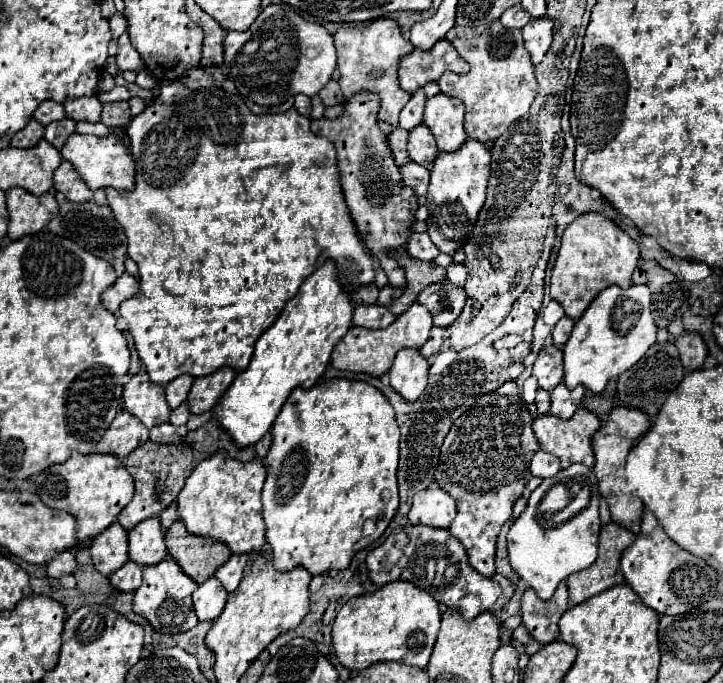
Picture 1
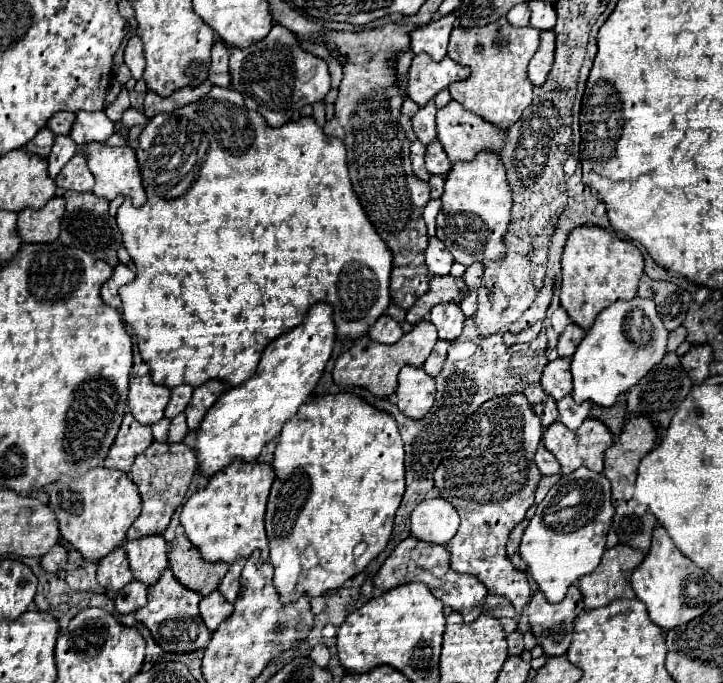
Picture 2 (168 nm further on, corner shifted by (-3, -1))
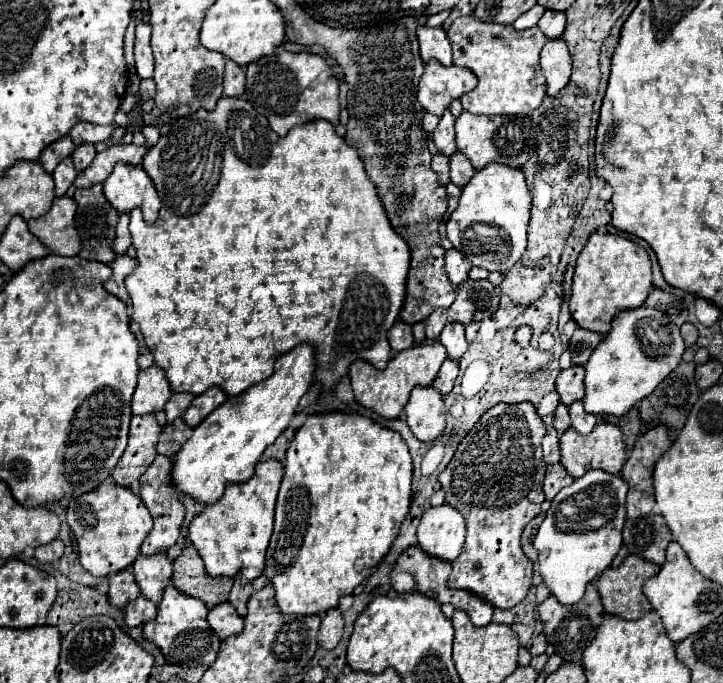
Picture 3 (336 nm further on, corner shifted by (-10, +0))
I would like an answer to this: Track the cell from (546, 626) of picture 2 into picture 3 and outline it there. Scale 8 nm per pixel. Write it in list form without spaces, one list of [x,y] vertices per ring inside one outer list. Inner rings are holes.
[[[590,583],[586,587],[586,593],[582,597],[582,601],[574,603],[574,605],[562,605],[558,603],[558,599],[554,595],[550,595],[546,601],[542,601],[538,605],[538,613],[540,613],[540,619],[542,619],[542,625],[544,625],[544,635],[548,639],[550,645],[554,645],[556,653],[564,659],[564,661],[572,661],[572,663],[582,663],[582,651],[590,645],[590,641],[594,639],[594,633],[596,633],[596,627],[600,625],[602,621],[602,601],[600,601],[600,595],[596,591],[596,587]]]

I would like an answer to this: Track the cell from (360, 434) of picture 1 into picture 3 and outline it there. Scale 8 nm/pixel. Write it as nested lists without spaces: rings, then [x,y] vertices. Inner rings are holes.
[[[330,411],[330,413],[320,413],[320,415],[318,413],[308,415],[306,423],[296,431],[296,435],[290,441],[288,451],[286,451],[284,479],[282,479],[278,501],[276,501],[276,523],[274,523],[272,541],[270,541],[268,553],[266,553],[264,575],[268,577],[268,581],[272,581],[272,585],[276,589],[276,601],[278,601],[280,611],[282,613],[294,613],[294,615],[314,615],[314,613],[326,613],[326,609],[338,607],[338,599],[342,595],[350,595],[354,591],[354,587],[364,581],[364,577],[368,575],[368,569],[378,565],[380,559],[390,551],[394,539],[398,537],[400,525],[402,525],[402,521],[408,515],[408,507],[410,507],[410,499],[412,499],[410,483],[412,483],[412,457],[410,457],[402,437],[398,437],[398,433],[378,425],[376,421],[372,421],[372,419],[368,419],[368,417],[360,415],[360,413]],[[358,559],[364,561],[364,569],[362,571],[356,569],[356,561]]]

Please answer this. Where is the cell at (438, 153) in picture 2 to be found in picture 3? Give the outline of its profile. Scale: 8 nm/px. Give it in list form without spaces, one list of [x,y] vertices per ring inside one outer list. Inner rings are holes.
[[[462,153],[450,155],[450,181],[452,183],[456,183],[458,187],[464,187],[472,175],[474,175],[474,167]]]

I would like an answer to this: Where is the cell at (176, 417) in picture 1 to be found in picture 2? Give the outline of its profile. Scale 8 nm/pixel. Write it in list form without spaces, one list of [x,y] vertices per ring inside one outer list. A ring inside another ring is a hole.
[[[179,414],[171,420],[171,426],[169,426],[169,432],[167,432],[167,442],[173,444],[173,442],[181,442],[185,436],[187,436],[189,428],[185,424],[185,414]]]

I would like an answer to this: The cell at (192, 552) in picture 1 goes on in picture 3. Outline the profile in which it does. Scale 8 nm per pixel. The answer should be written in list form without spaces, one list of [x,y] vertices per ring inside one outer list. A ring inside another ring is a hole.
[[[188,545],[188,547],[184,547],[182,555],[174,559],[172,583],[182,593],[202,599],[206,603],[206,607],[212,609],[218,603],[228,601],[228,595],[230,595],[234,579],[232,577],[212,579],[206,573],[202,557],[194,549],[194,545]]]

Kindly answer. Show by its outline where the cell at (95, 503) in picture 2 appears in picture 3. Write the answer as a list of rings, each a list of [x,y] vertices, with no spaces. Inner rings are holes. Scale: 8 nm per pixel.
[[[104,481],[90,493],[82,493],[82,497],[72,497],[68,501],[66,519],[78,543],[80,563],[94,577],[108,577],[132,565],[144,537],[152,529],[152,517],[146,505],[142,505],[142,499],[134,495],[130,487],[110,481]]]

